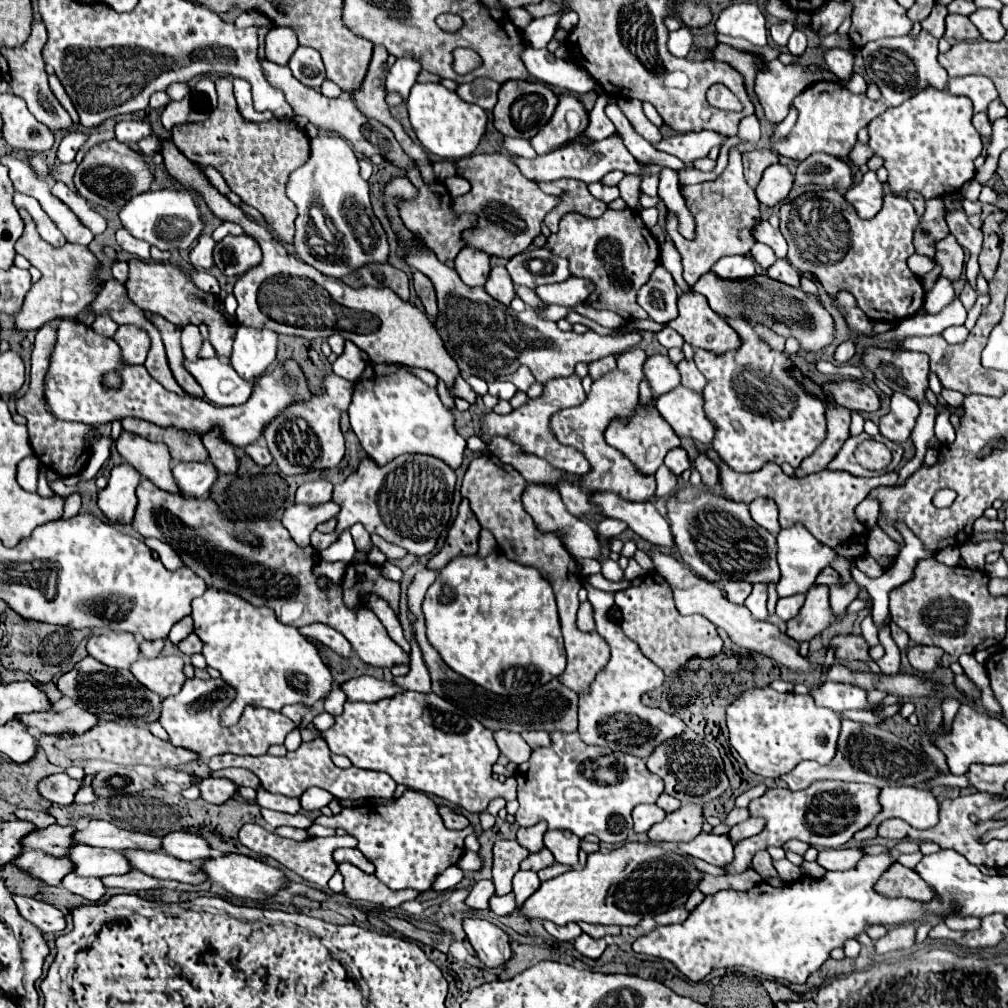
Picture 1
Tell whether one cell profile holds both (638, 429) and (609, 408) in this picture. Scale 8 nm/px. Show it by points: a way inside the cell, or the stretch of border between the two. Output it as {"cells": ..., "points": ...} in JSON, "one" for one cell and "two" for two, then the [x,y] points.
{"cells":"two","points":[[639,405],[627,423],[614,421],[604,433],[607,444],[616,448],[623,456],[626,456],[626,459],[630,460],[635,469]]}

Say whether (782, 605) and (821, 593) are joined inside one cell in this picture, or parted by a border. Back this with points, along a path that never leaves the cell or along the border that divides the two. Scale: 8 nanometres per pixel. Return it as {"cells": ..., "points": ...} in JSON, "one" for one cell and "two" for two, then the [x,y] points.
{"cells":"two","points":[[786,623],[789,620],[791,620],[791,618],[797,616],[799,610],[801,610],[802,608],[802,605],[805,603],[806,595]]}

